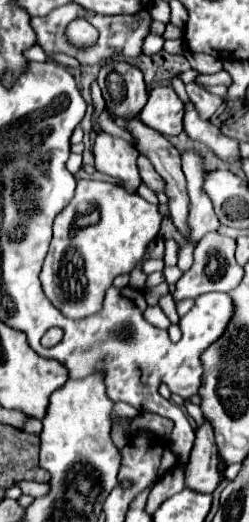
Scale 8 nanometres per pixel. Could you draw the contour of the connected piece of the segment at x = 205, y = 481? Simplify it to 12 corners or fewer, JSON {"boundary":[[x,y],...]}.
{"boundary":[[208,419],[196,429],[186,487],[212,493],[218,453]]}

